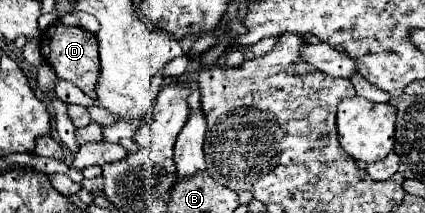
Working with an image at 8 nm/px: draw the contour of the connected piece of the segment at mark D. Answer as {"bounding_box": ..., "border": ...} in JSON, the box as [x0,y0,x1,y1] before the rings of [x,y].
{"bounding_box":[40,22,100,98],"border":[[[54,22],[46,32],[48,34],[42,34],[42,38],[40,38],[40,48],[42,48],[44,60],[54,68],[58,78],[74,82],[84,94],[88,94],[92,98],[92,94],[96,94],[94,90],[96,90],[96,82],[100,78],[100,56],[98,56],[96,38],[88,30],[72,28],[62,22]]]}

